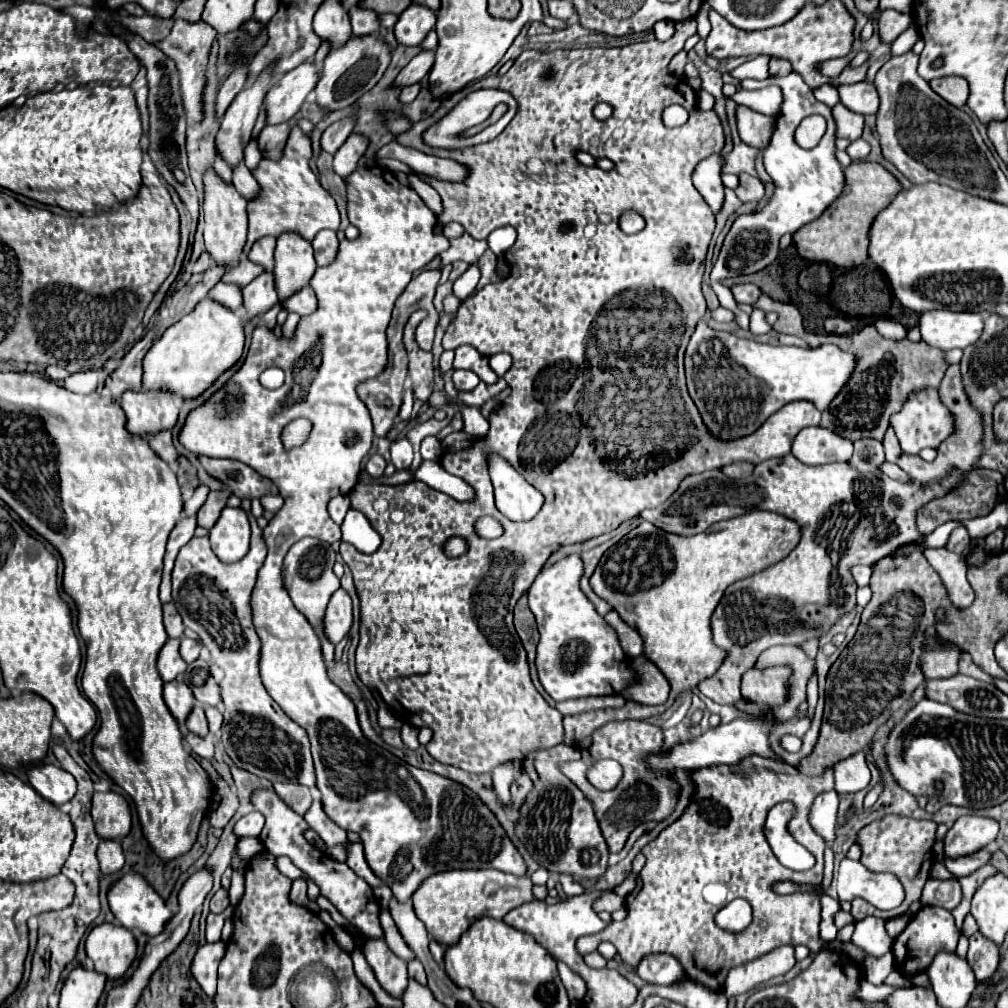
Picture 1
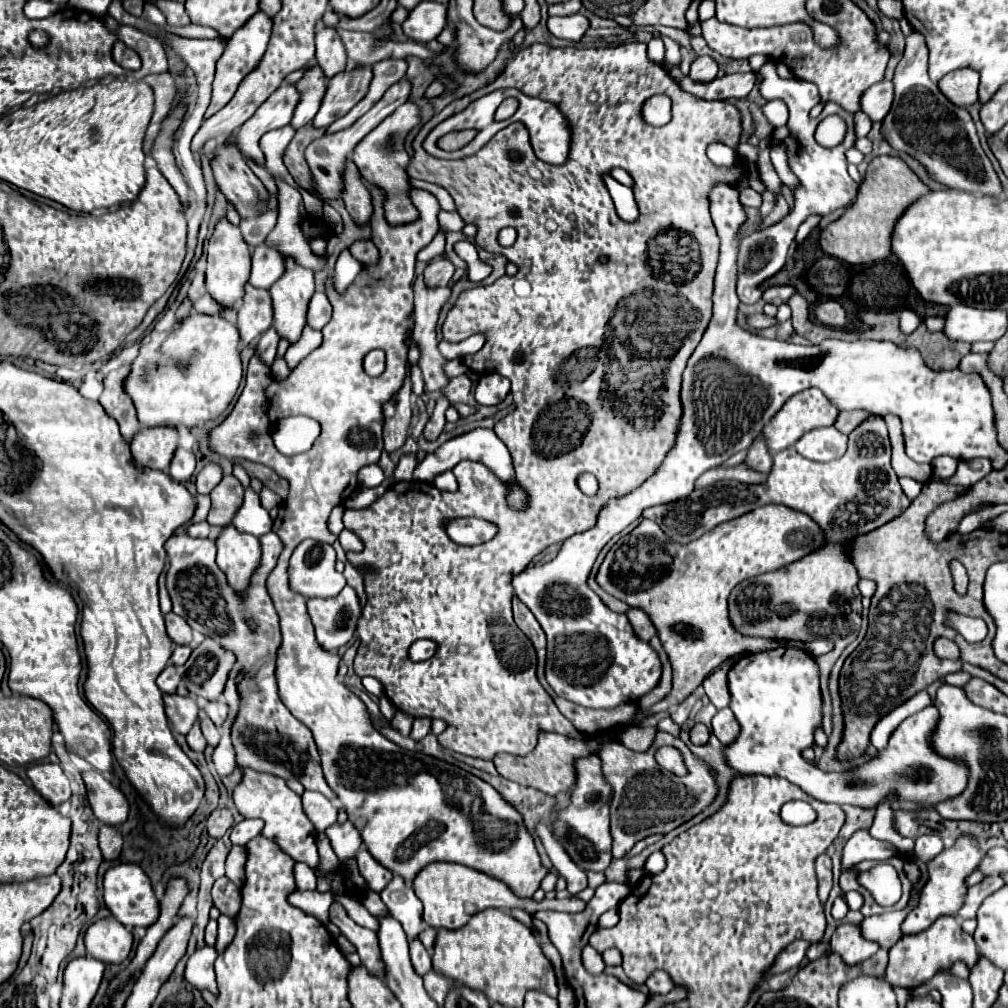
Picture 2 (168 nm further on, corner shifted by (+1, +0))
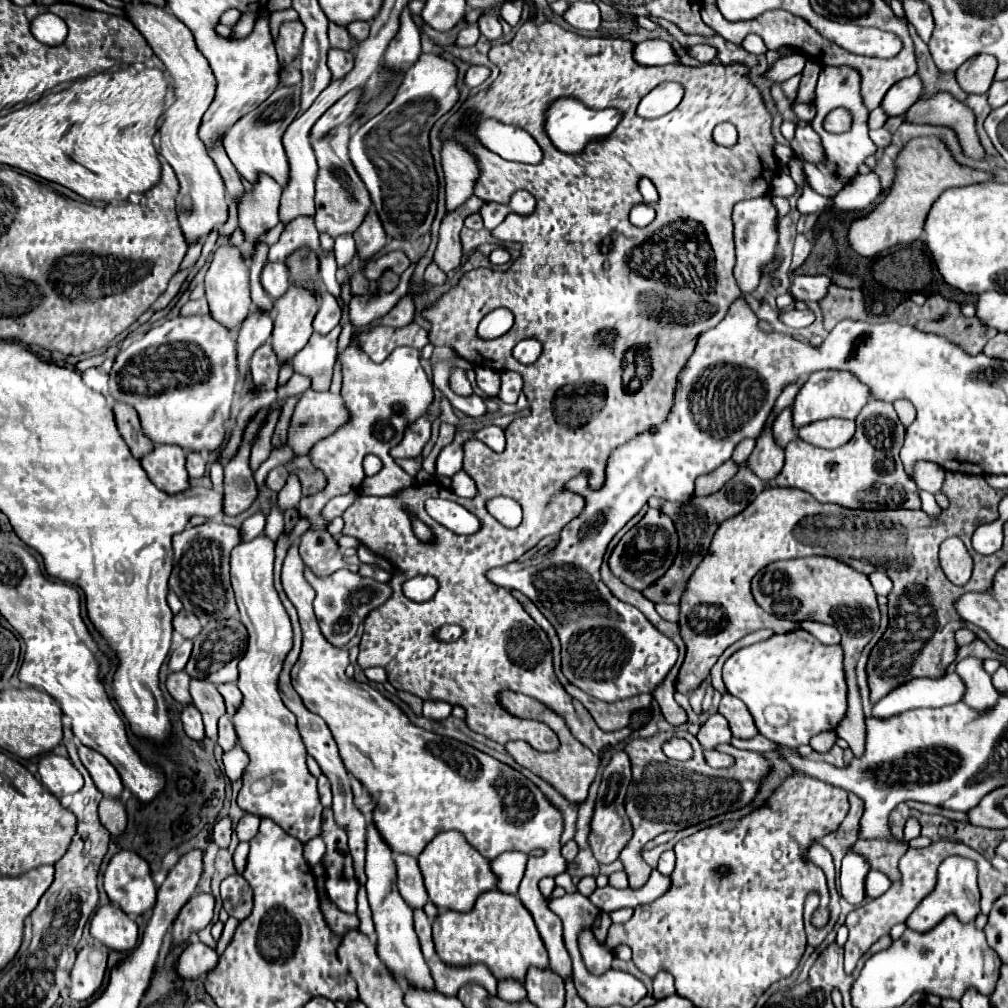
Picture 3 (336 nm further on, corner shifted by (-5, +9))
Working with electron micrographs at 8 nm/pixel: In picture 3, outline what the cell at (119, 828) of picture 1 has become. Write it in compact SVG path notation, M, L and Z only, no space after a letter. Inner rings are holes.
M78 745L78 753L80 753L80 761L86 765L98 791L104 793L106 797L120 799L124 785L122 785L118 771L110 765L110 761L104 755L100 755L100 753L84 747L84 745Z

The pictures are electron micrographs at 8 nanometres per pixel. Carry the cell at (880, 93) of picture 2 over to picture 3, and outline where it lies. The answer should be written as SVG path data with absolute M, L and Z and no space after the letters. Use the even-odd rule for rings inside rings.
M916 75L906 77L904 81L898 81L896 85L892 85L892 89L888 89L880 107L886 115L904 115L908 107L922 95L922 89L924 85Z

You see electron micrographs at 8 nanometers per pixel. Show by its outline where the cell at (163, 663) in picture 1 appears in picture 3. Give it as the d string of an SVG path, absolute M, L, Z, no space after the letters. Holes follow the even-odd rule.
M180 671L180 673L170 673L168 679L166 679L166 689L170 691L170 695L182 703L182 705L190 705L190 693L188 693L188 683L190 683L190 677L186 671Z

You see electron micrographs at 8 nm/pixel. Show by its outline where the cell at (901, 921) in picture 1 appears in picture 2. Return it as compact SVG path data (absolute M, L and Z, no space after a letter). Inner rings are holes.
M960 838L952 848L942 850L934 860L928 862L928 882L920 892L920 902L918 906L906 916L902 922L902 934L918 934L926 930L930 924L934 924L940 916L956 916L956 912L962 908L968 884L966 878L978 868L982 860L982 852L974 844L974 838Z

